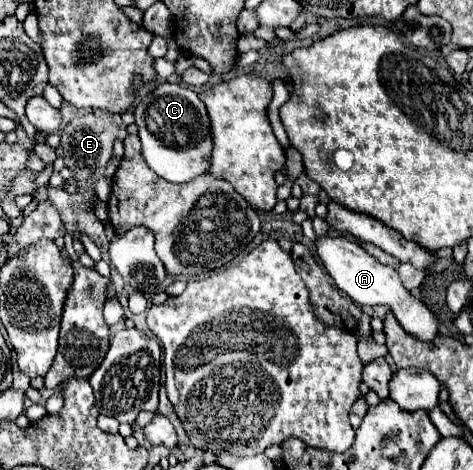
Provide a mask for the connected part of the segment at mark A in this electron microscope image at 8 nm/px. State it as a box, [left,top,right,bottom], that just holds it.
[317,238,439,342]

